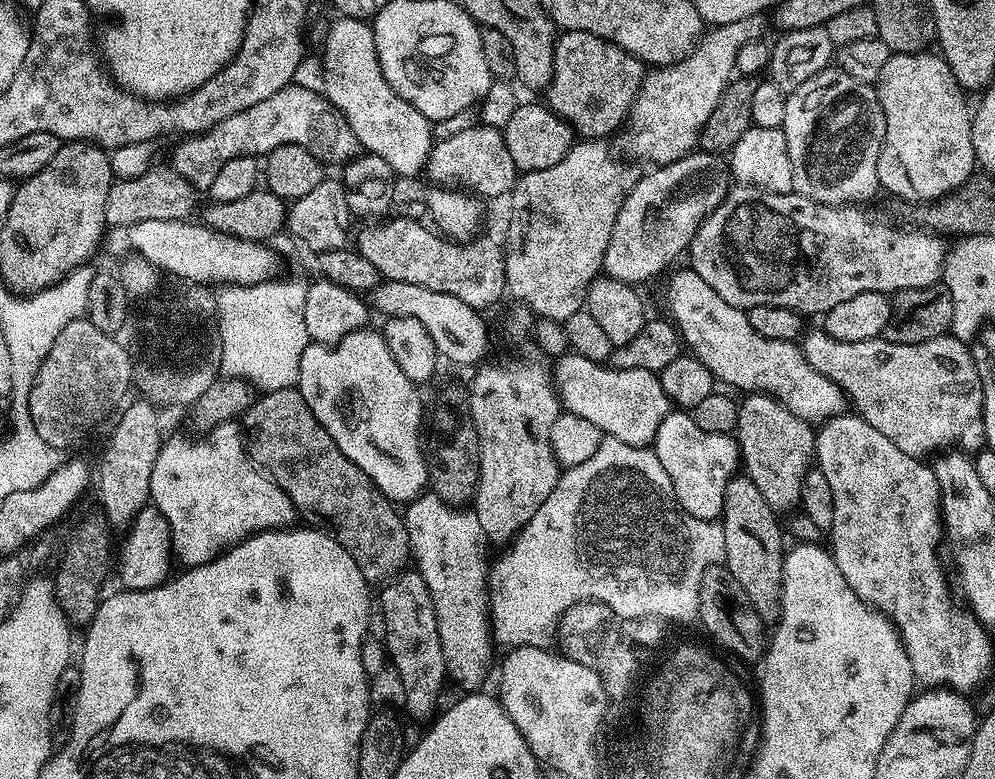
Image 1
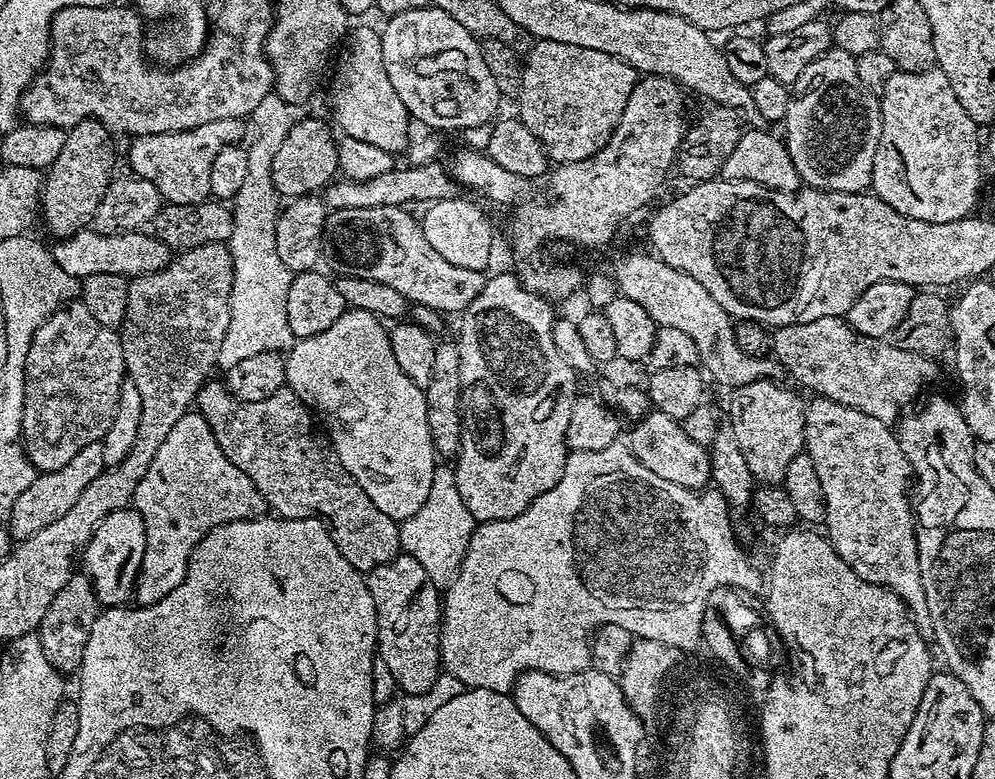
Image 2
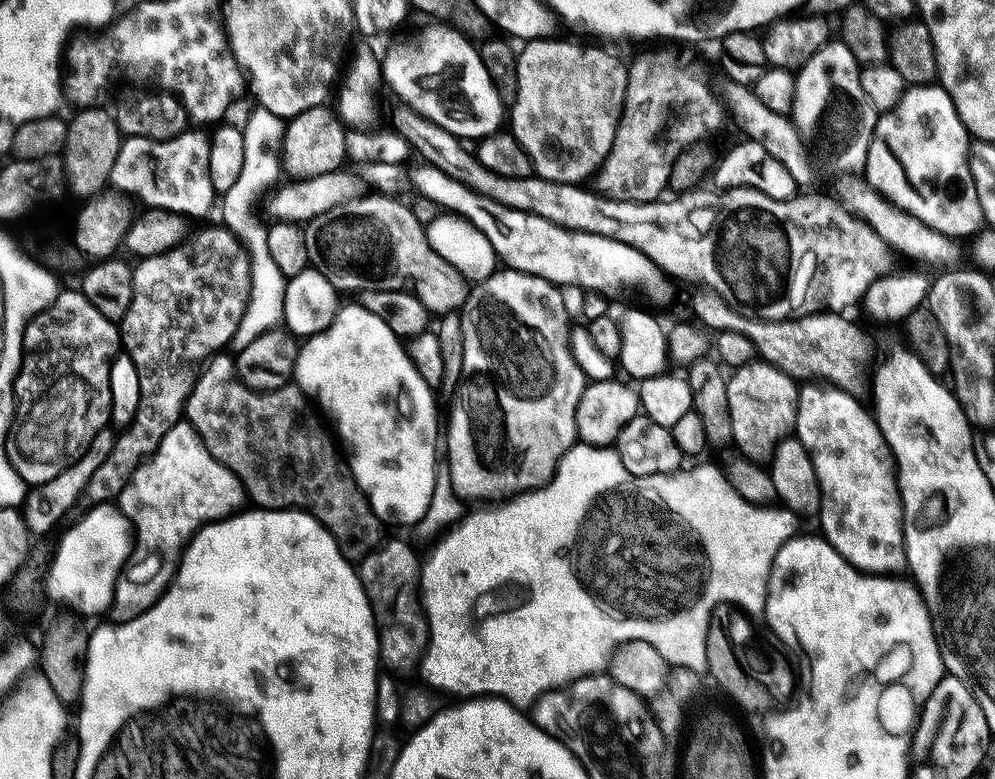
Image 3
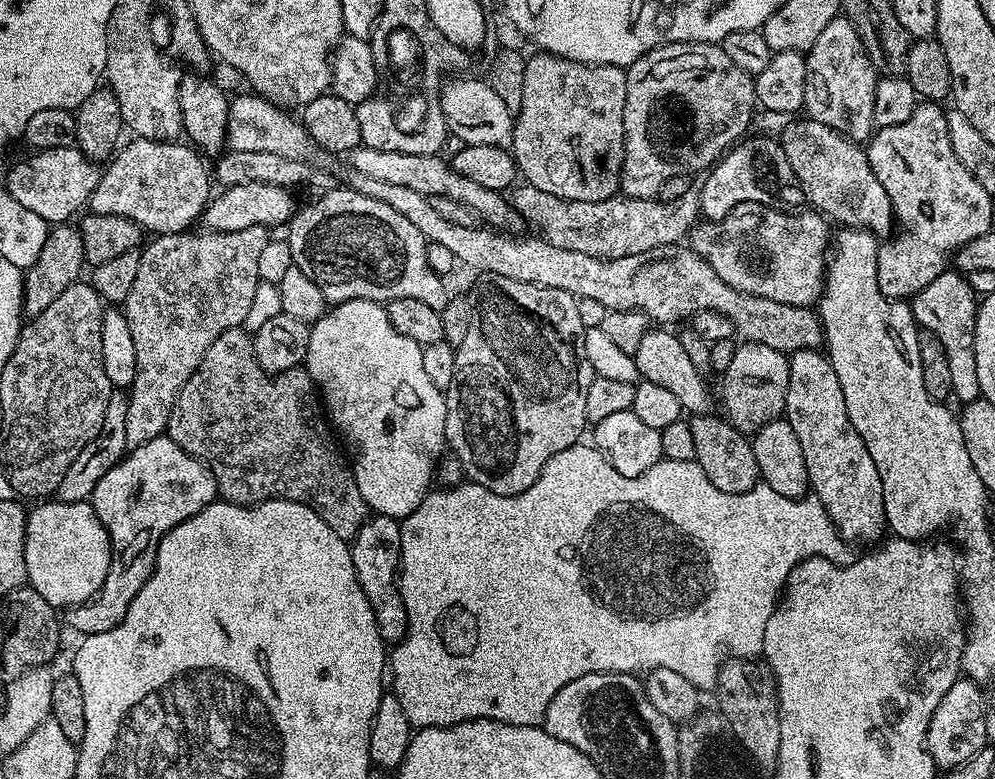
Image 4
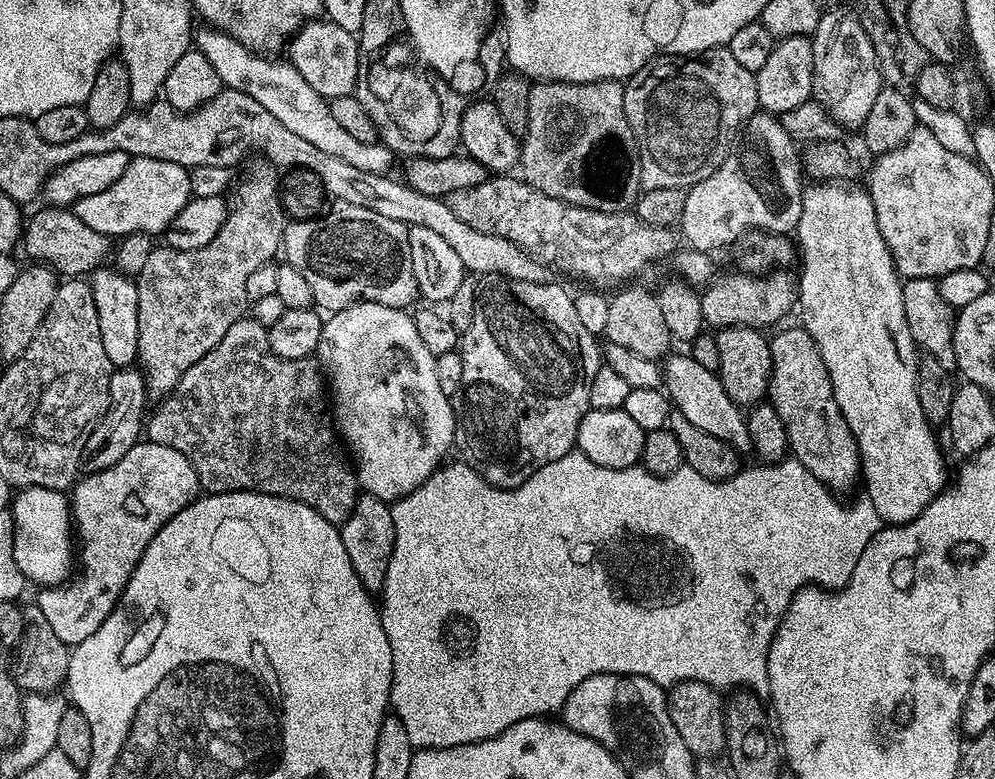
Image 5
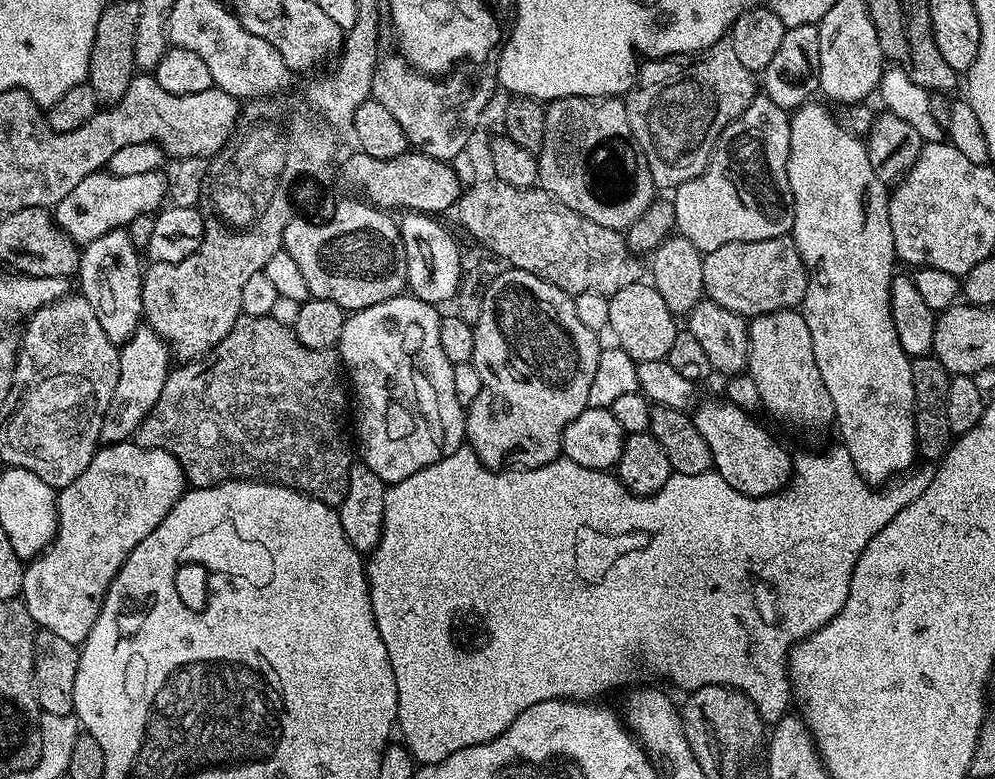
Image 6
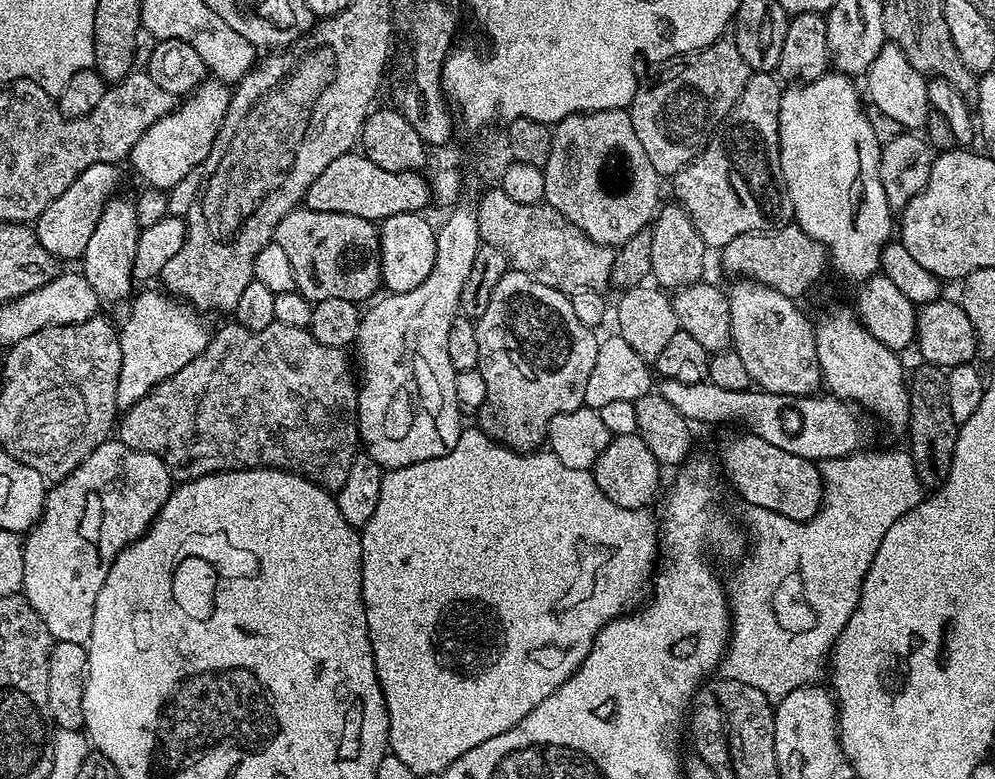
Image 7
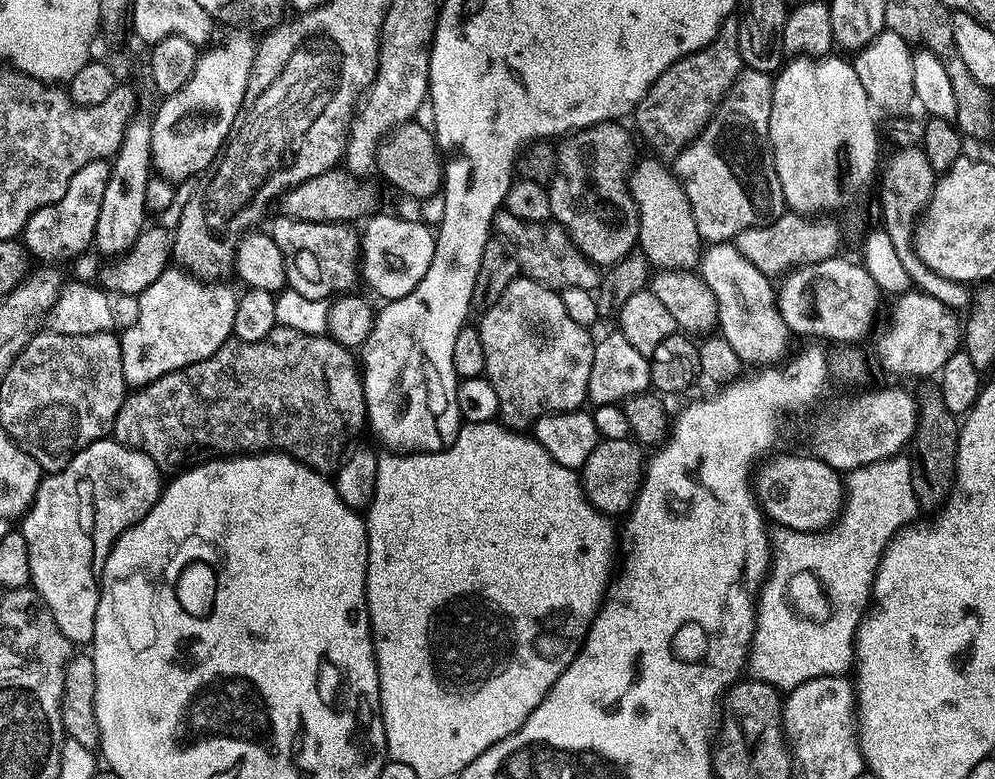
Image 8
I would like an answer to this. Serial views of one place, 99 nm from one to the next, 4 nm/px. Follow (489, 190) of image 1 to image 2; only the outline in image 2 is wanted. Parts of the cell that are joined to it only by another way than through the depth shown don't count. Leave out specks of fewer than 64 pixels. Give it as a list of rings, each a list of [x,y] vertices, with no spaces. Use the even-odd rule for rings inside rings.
[[[435,160],[424,165],[396,166],[390,171],[366,181],[354,182],[345,178],[337,179],[324,190],[325,205],[336,211],[338,209],[364,209],[374,206],[403,207],[406,202],[426,201],[428,203],[454,199],[461,193],[461,185],[452,178],[451,173]]]

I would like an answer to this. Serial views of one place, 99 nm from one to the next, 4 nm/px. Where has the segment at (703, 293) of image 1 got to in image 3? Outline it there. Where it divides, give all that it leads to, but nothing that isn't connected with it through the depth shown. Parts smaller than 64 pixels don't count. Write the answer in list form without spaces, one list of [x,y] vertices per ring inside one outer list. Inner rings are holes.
[[[427,162],[418,163],[410,172],[410,188],[437,204],[445,213],[455,213],[478,228],[489,239],[497,257],[507,267],[517,268],[532,276],[541,276],[557,286],[577,284],[583,290],[605,290],[622,286],[645,292],[656,304],[668,304],[672,300],[673,281],[646,254],[631,244],[611,240],[589,232],[571,232],[546,218],[538,218],[529,212],[508,208],[504,204],[478,194],[458,178],[446,174],[438,166]]]

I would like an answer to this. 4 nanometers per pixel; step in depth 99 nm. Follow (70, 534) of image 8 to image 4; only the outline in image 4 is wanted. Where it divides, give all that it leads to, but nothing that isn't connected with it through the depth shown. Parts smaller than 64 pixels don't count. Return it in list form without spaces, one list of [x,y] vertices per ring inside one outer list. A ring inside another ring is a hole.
[[[166,434],[131,449],[94,486],[90,497],[92,509],[108,531],[112,543],[112,561],[106,582],[87,604],[67,609],[66,624],[81,637],[102,634],[126,618],[134,594],[152,576],[156,547],[174,526],[186,522],[198,510],[217,499],[216,479],[203,460],[186,454]]]

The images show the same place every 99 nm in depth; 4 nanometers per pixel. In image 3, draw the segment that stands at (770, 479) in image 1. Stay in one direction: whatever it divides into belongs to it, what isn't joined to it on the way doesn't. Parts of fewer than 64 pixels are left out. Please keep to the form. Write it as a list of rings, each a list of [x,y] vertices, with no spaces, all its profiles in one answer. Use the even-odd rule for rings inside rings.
[[[757,358],[752,363],[735,369],[728,376],[726,398],[730,402],[731,443],[740,447],[739,455],[757,462],[764,462],[764,459],[767,461],[776,449],[793,435],[796,427],[796,403],[799,397],[800,388],[797,381],[774,364],[765,364],[763,360]]]

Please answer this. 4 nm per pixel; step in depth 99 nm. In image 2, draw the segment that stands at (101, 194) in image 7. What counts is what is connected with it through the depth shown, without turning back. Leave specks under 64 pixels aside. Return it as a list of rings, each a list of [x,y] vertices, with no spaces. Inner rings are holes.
[[[218,118],[218,122],[206,122],[206,126],[194,130],[135,137],[128,148],[131,175],[154,185],[169,204],[197,204],[207,200],[210,196],[210,166],[214,166],[214,158],[218,158],[218,150],[243,141],[240,139],[244,136],[244,126],[246,128],[244,120]]]

